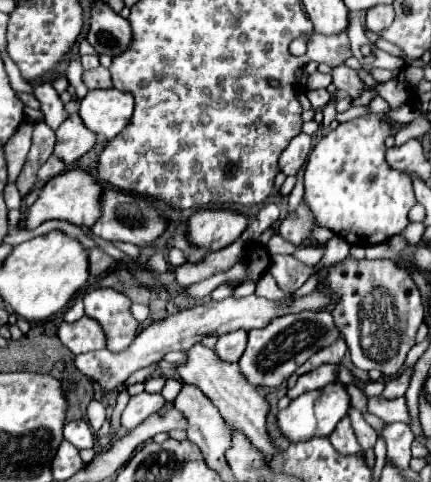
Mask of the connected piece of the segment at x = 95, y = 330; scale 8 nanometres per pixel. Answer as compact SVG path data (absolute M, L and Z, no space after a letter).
M87 316L71 324L63 322L59 326L59 338L73 354L83 354L83 352L105 348L103 328L99 326L99 322Z

